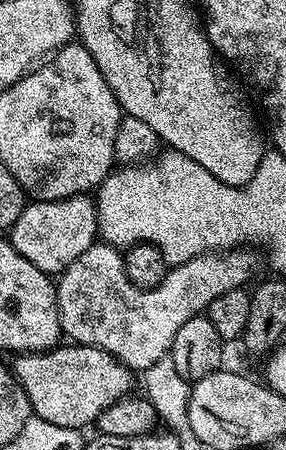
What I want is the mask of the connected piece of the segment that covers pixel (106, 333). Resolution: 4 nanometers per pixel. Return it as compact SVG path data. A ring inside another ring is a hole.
M104 241L93 243L91 249L87 249L87 253L83 253L80 257L75 257L75 261L71 261L71 265L66 271L62 271L56 280L61 334L74 344L98 347L111 353L134 373L144 373L160 358L168 356L175 333L179 333L183 321L191 321L191 317L208 312L215 297L223 297L223 293L239 291L246 286L245 282L257 271L256 254L258 255L258 252L253 249L230 249L220 253L200 255L166 270L159 285L144 291L127 277L125 260L118 248Z

